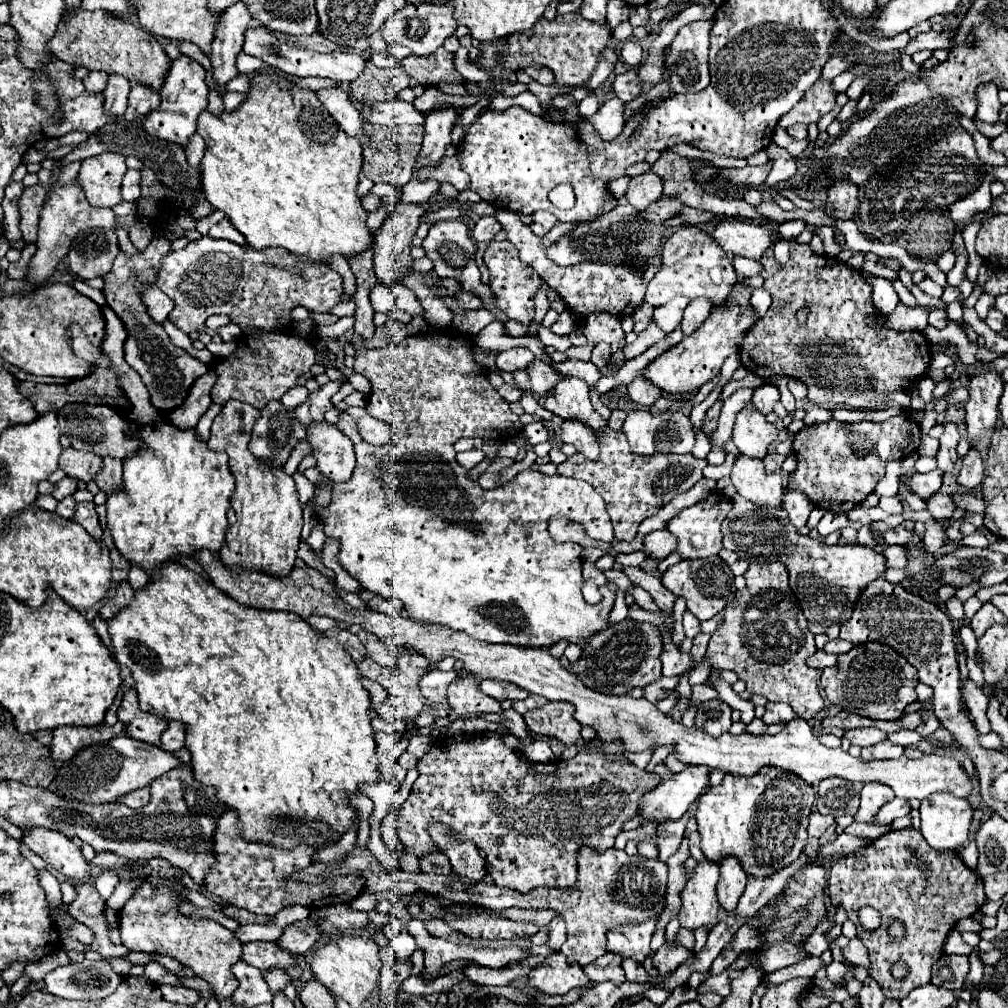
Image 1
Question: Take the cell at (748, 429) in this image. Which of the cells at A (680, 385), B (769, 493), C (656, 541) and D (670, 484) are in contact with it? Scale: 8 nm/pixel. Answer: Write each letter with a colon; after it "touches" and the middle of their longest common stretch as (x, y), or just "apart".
A: apart
B: touches (750, 456)
C: apart
D: apart

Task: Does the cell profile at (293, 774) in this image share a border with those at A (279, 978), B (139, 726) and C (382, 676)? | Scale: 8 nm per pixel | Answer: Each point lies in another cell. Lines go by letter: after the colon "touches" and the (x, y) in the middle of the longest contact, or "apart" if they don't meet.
A: apart
B: touches (146, 710)
C: touches (357, 668)

